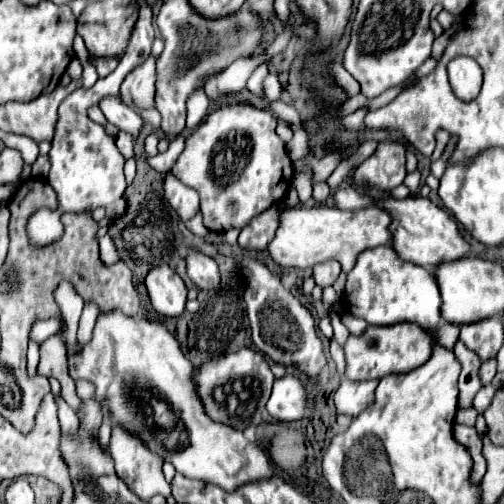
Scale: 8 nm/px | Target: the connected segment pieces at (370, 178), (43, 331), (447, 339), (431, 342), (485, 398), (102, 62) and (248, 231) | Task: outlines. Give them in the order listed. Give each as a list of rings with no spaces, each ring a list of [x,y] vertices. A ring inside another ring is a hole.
[[[380,142],[378,150],[356,168],[356,182],[366,182],[380,190],[392,190],[404,182],[404,146],[400,142]]]
[[[50,318],[50,320],[42,320],[42,322],[36,322],[34,328],[30,330],[30,340],[40,344],[44,342],[48,336],[54,336],[62,330],[62,322],[56,320],[56,318]]]
[[[446,323],[437,328],[435,334],[439,345],[452,350],[454,348],[454,344],[458,342],[458,336],[460,336],[460,325]]]
[[[400,322],[396,326],[368,326],[360,338],[348,338],[344,346],[346,354],[346,378],[350,380],[372,380],[384,378],[384,374],[402,374],[422,366],[432,356],[436,340],[430,332],[414,322]]]
[[[486,384],[486,386],[482,386],[480,392],[474,396],[474,408],[476,408],[480,414],[490,406],[494,392],[496,392],[496,388],[494,388],[492,384]]]
[[[88,54],[88,60],[96,66],[96,70],[98,70],[100,76],[108,76],[118,66],[118,62],[120,62],[118,56],[106,56],[106,58],[102,56],[100,58],[100,56],[92,56],[92,54]]]
[[[276,202],[268,212],[262,212],[260,216],[252,218],[252,222],[240,230],[238,244],[248,250],[266,250],[266,246],[272,242],[276,232],[276,214],[282,208],[284,204]]]

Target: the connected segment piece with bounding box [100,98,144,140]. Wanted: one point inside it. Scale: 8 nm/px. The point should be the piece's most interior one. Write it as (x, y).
(124, 119)

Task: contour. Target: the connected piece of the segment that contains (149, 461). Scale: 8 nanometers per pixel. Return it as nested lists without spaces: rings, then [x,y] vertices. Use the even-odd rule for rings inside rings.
[[[114,426],[112,428],[112,438],[110,438],[110,444],[108,444],[108,452],[114,460],[114,466],[116,466],[116,474],[120,474],[118,478],[122,478],[126,482],[126,486],[144,502],[148,502],[154,494],[162,494],[162,496],[170,496],[170,484],[164,480],[164,474],[162,474],[162,458],[152,454],[148,448],[144,448],[144,444],[124,432],[124,428],[120,426]]]

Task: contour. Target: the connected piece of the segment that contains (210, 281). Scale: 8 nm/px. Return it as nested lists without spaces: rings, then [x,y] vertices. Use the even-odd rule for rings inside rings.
[[[190,250],[186,262],[188,262],[188,276],[200,290],[220,288],[220,272],[216,262],[210,256],[204,256],[198,250]]]

